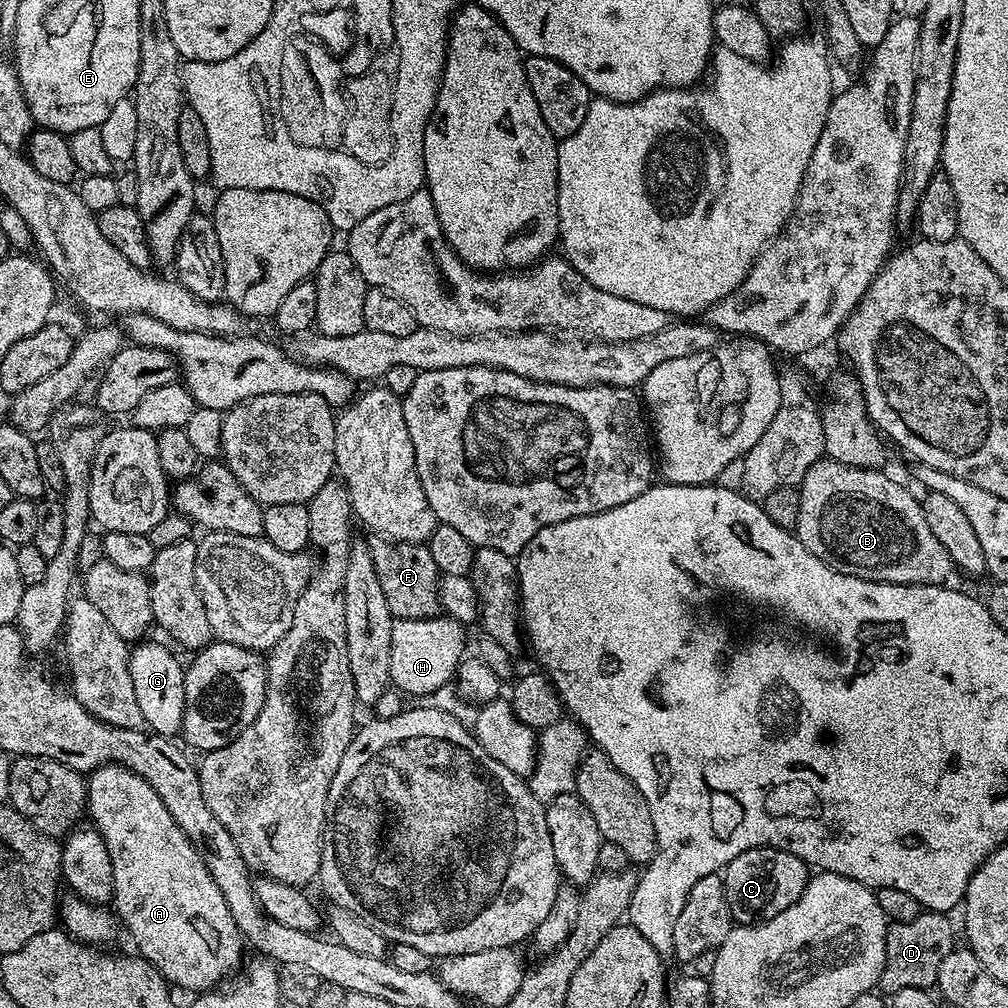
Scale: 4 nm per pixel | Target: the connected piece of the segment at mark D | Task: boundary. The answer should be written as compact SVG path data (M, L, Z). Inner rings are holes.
M943 912L919 913L913 920L904 920L901 924L889 923L886 934L886 966L882 970L882 978L878 985L884 994L893 994L907 990L910 987L931 989L938 978L938 966L946 954L950 954L954 947L952 941L952 924Z

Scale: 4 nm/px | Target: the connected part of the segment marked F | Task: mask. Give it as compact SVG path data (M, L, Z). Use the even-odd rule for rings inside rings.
M376 538L370 544L374 558L374 570L378 570L378 582L382 586L382 594L386 596L386 606L390 606L393 617L398 620L423 620L426 616L437 615L440 607L440 578L438 566L434 566L434 558L428 550L427 543L397 544L383 538Z

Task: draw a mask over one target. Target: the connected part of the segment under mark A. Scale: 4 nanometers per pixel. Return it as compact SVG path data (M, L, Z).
M120 764L95 768L87 781L86 812L106 842L114 866L114 912L123 931L125 928L136 943L135 951L151 962L169 985L189 988L192 994L209 991L239 973L246 944L230 918L230 906L226 906L218 882L210 878L200 851L182 834L182 826L170 818L162 798L148 782Z

